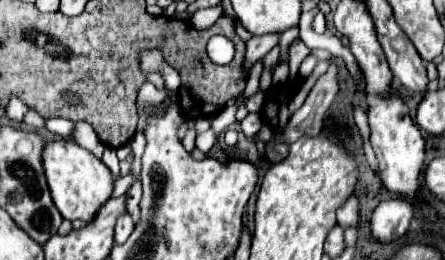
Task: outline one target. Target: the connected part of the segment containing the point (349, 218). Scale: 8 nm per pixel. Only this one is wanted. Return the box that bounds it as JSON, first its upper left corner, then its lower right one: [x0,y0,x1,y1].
[336,195,358,227]

